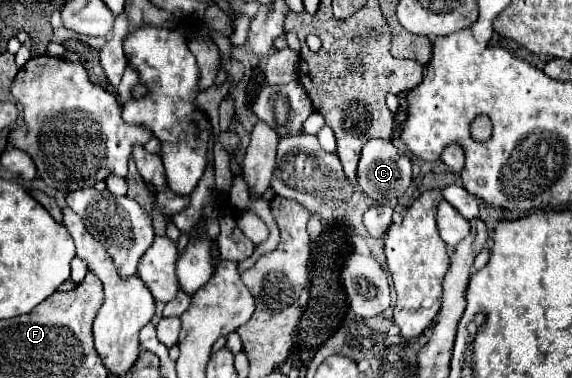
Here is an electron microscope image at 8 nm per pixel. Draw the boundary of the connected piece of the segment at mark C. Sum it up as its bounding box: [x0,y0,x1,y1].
[358,140,412,200]

